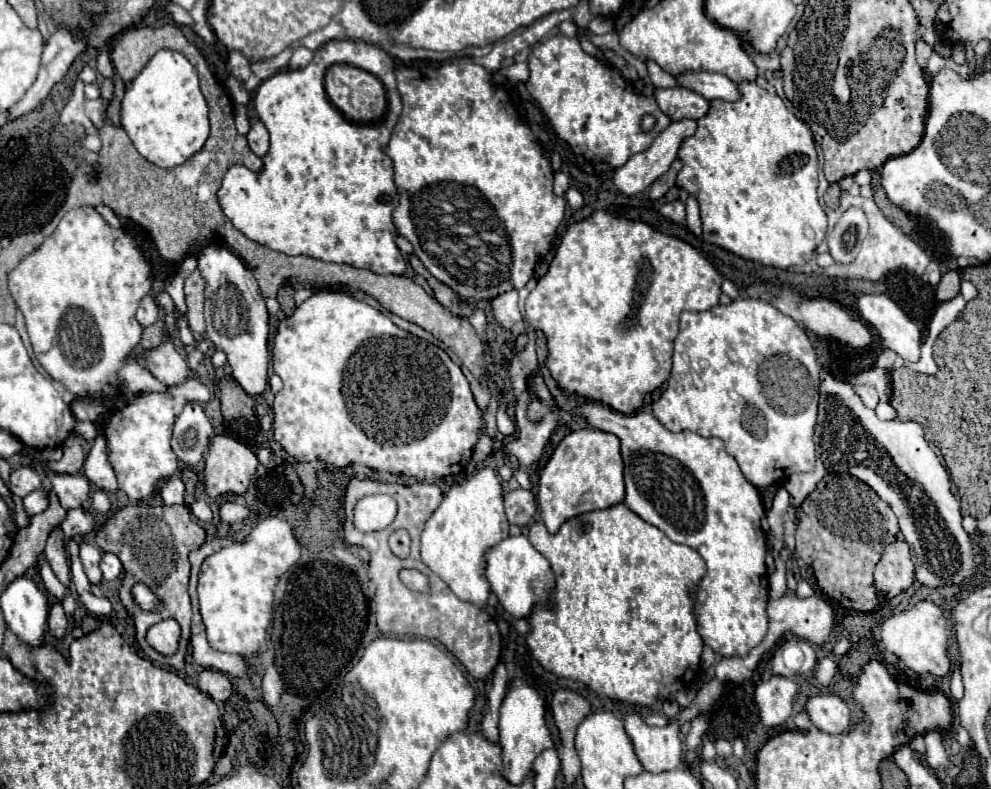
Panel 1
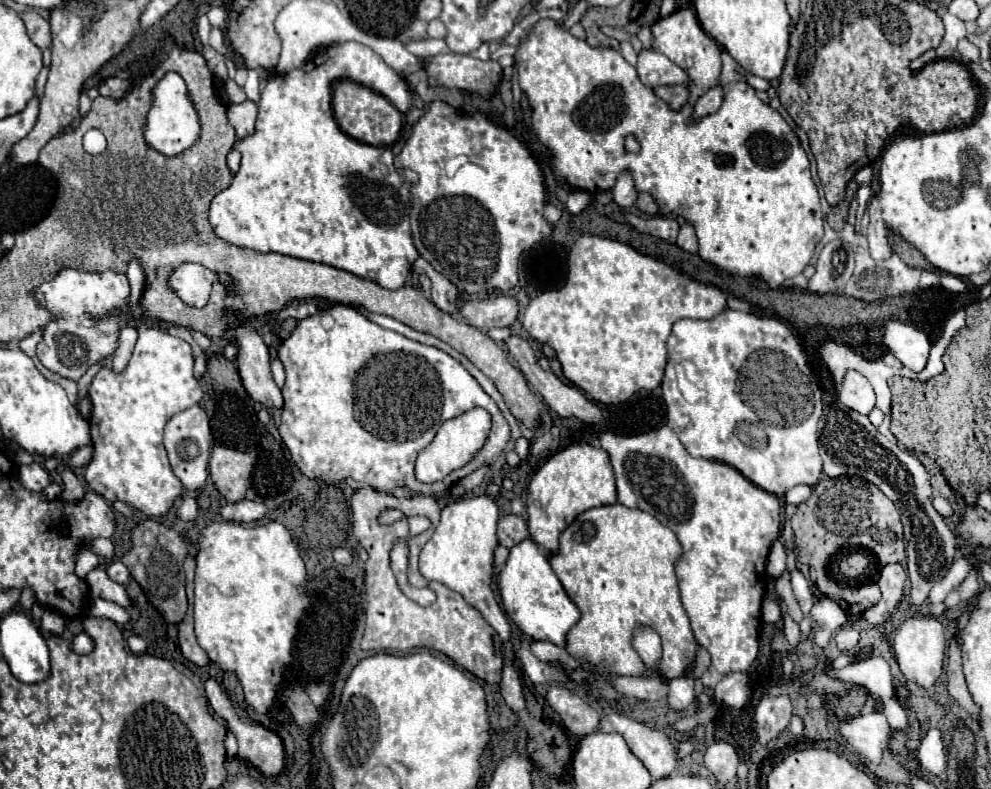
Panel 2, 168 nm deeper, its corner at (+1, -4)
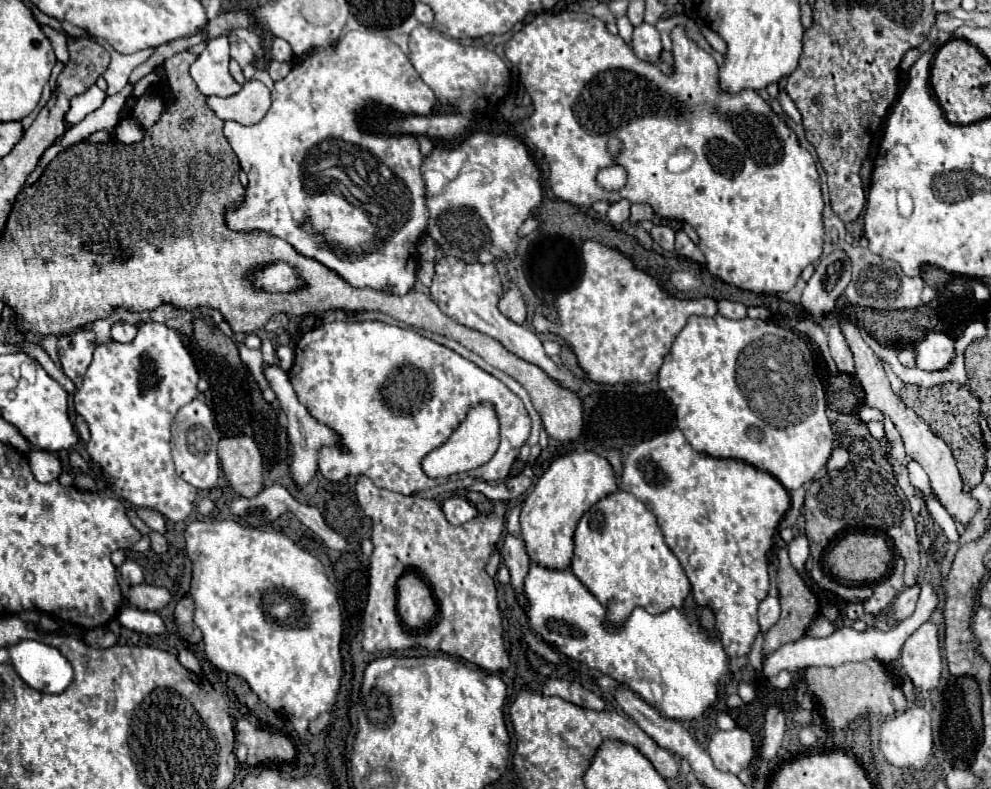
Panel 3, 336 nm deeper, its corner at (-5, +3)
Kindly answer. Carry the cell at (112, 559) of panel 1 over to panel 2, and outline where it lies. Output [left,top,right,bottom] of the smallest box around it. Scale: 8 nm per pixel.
[107,560,129,584]

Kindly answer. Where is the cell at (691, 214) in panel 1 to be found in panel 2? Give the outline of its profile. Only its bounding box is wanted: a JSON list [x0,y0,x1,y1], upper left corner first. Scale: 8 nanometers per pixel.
[677,224,697,254]

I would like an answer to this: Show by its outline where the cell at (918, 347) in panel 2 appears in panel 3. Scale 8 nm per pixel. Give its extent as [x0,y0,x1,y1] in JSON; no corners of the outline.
[913,331,953,371]

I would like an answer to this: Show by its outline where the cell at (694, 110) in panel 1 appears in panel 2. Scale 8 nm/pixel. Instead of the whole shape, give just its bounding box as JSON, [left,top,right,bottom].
[655,86,687,108]

